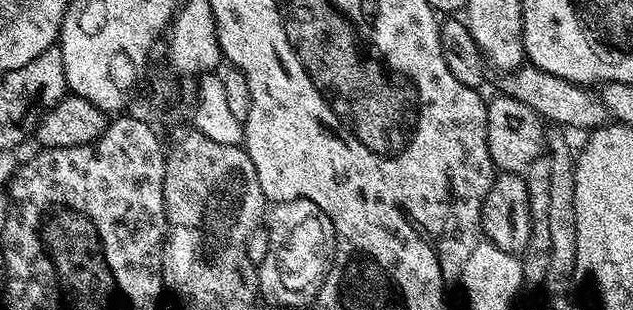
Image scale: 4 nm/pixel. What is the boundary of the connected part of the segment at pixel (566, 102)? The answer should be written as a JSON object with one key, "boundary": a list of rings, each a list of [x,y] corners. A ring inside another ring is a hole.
{"boundary":[[[522,65],[506,74],[500,90],[506,95],[515,97],[515,101],[523,101],[542,120],[562,123],[565,127],[578,127],[582,133],[588,133],[610,122],[611,114],[600,94],[580,83],[569,83],[563,77],[555,77],[543,69],[532,65]]]}

